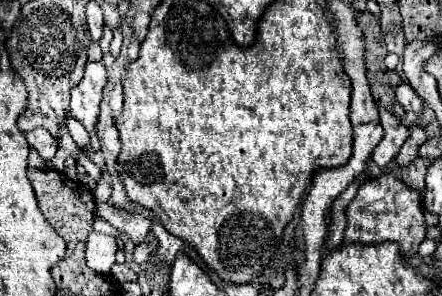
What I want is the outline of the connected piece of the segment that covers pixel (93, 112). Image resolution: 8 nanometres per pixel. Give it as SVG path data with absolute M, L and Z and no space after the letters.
M87 61L83 81L71 91L71 105L69 105L71 117L77 119L89 133L95 129L97 123L101 91L105 87L105 81L107 81L105 65Z

